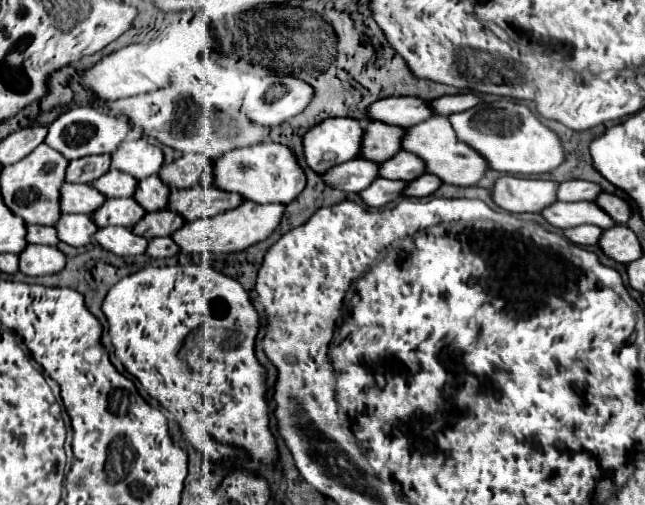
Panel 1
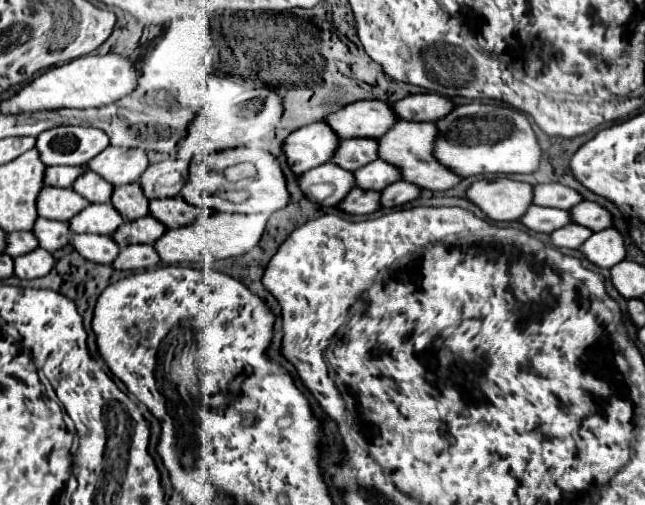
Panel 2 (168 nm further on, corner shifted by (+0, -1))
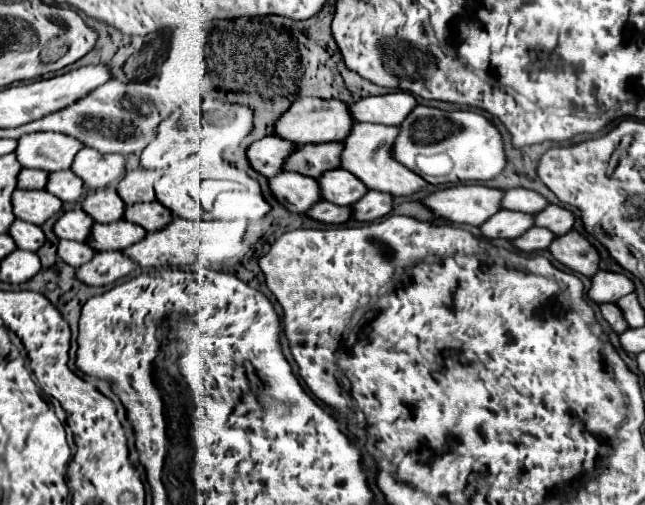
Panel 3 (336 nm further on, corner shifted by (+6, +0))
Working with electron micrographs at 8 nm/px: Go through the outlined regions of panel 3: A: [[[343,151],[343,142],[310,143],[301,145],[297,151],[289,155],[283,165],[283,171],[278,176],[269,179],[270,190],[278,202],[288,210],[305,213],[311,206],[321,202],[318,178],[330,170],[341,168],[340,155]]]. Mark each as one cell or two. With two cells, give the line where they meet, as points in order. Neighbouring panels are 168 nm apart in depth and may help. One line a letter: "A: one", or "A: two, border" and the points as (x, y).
A: two, border (283, 171), (299, 172), (317, 179)

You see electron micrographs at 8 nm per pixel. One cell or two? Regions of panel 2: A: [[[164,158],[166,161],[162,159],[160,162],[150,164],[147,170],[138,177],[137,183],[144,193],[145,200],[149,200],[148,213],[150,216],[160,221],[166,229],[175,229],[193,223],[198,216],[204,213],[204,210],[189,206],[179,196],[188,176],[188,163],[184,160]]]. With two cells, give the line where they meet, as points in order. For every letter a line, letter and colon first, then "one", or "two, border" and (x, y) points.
A: two, border (178, 196), (155, 198), (149, 201)

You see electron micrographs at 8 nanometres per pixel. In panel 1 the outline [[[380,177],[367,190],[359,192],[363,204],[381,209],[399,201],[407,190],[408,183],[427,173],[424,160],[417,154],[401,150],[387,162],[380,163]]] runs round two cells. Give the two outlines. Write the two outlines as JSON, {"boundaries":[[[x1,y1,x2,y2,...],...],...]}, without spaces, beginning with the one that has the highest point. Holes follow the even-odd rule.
{"boundaries":[[[402,149,387,162,380,163,379,171,380,177,389,180,404,180,410,183,427,173,427,167,420,156]],[[379,177,367,190,359,192,363,204,369,208,381,209,392,206,394,202,399,201,407,190,408,182,404,180,389,180]]]}

